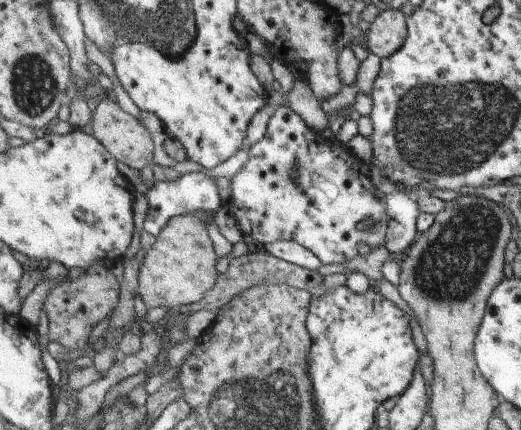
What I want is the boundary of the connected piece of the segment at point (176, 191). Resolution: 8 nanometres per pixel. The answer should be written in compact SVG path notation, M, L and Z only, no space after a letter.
M199 171L199 173L183 173L179 181L158 180L153 183L145 194L150 209L146 214L145 223L143 223L144 230L157 238L159 233L164 231L167 223L174 220L175 217L187 213L195 214L195 211L216 212L221 207L224 207L224 202L221 202L221 195L219 195L219 189L217 189L214 179Z

